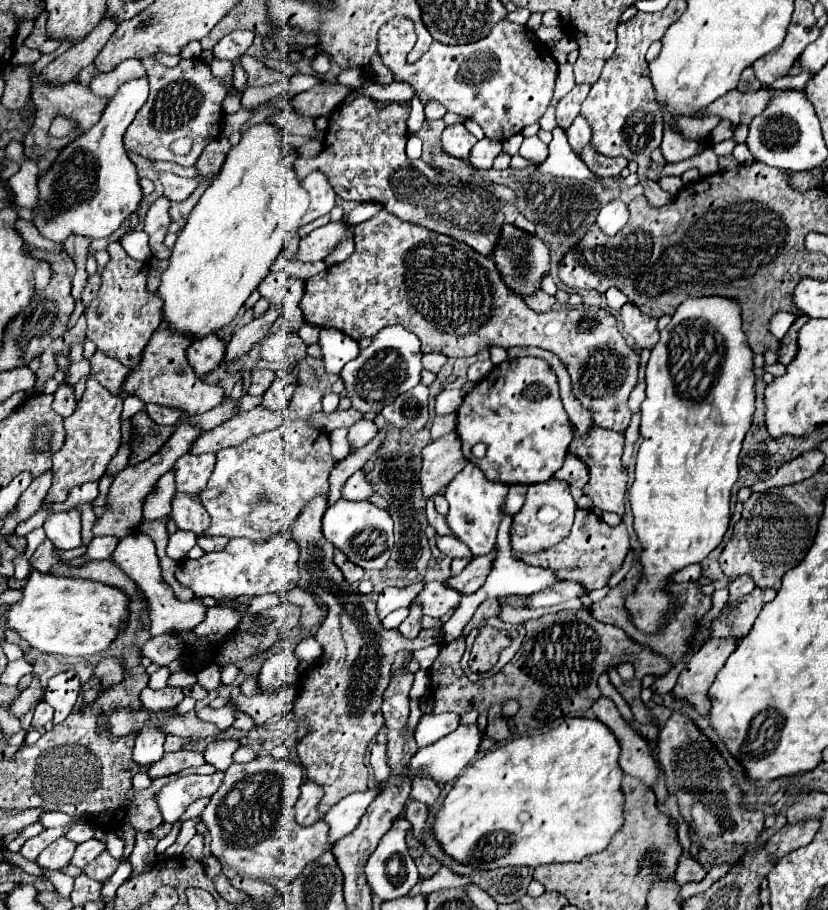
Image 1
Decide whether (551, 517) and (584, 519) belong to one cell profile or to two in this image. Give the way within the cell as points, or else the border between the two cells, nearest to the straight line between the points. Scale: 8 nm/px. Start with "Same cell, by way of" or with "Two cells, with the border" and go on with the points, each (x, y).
Two cells, with the border (517, 555), (539, 553), (539, 551), (554, 547), (557, 543), (563, 541), (564, 538), (567, 538), (574, 523), (574, 514), (577, 508)

